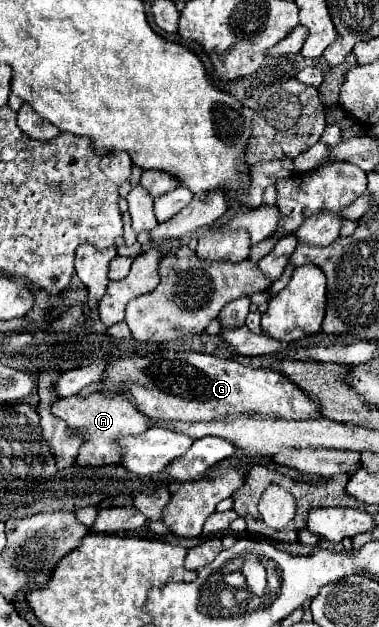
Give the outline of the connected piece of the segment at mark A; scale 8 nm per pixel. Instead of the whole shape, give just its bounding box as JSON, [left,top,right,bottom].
[52,392,146,466]

